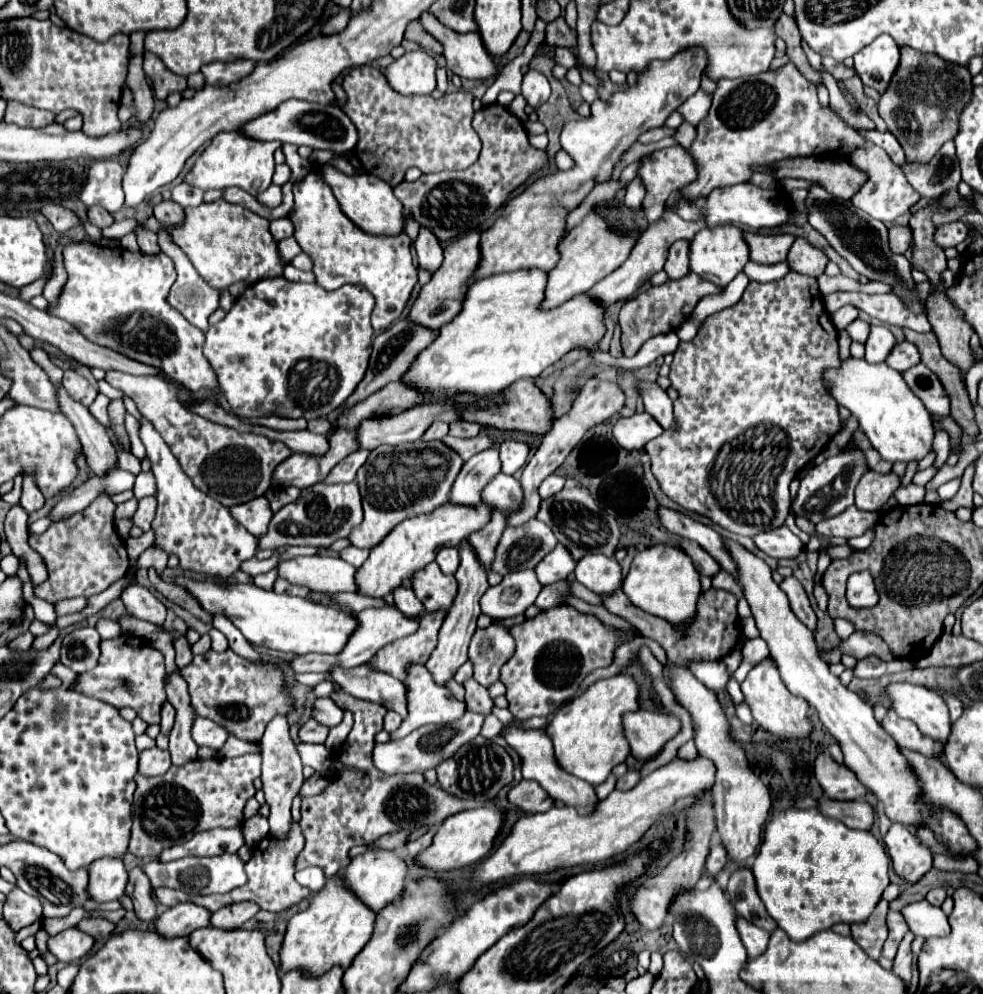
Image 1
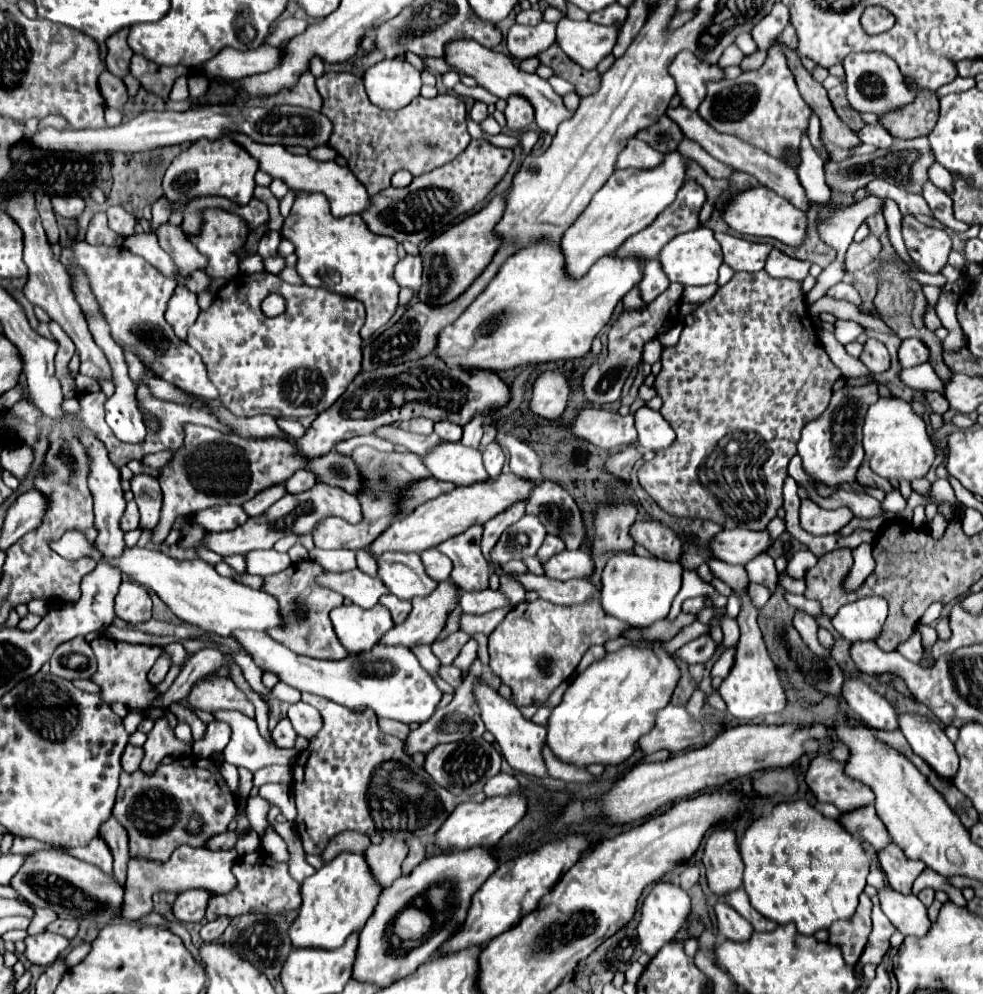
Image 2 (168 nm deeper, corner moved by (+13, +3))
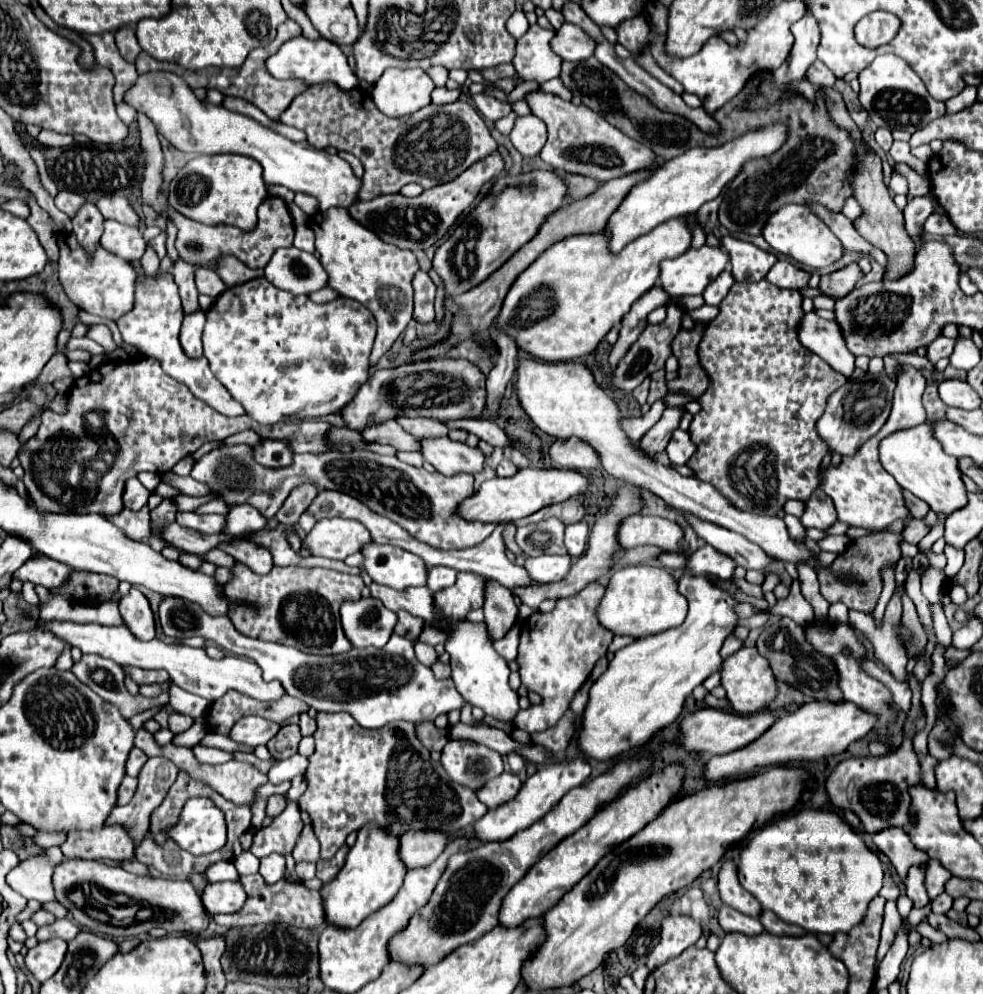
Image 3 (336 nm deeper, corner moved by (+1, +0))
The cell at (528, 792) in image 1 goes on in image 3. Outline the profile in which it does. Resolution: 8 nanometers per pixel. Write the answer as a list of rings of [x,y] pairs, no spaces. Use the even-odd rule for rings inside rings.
[[[501,773],[493,781],[489,781],[483,789],[477,791],[477,797],[489,807],[497,807],[505,801],[511,801],[521,789],[521,779],[515,773]]]

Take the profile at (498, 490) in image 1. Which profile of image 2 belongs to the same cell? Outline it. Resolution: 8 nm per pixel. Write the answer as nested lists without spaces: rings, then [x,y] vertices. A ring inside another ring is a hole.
[[[441,442],[441,444],[433,446],[423,456],[423,464],[437,480],[447,480],[457,486],[471,486],[471,482],[483,482],[489,478],[487,470],[483,468],[483,462],[481,462],[481,452],[477,448],[463,446],[461,442]]]

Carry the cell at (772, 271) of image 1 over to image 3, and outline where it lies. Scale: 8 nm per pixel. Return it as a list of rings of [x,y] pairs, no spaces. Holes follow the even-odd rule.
[[[729,269],[723,271],[723,273],[721,273],[713,283],[709,283],[709,287],[705,289],[705,293],[703,293],[705,303],[717,307],[717,305],[723,301],[723,297],[727,297],[727,293],[729,293],[729,289],[731,289],[733,283],[735,283],[733,273],[731,273]]]

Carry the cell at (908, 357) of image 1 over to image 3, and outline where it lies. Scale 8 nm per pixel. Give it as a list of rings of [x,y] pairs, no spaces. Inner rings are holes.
[[[939,335],[935,341],[931,341],[931,345],[927,347],[927,359],[935,365],[939,359],[943,357],[949,357],[953,353],[953,345],[955,345],[955,339],[947,339],[943,335]]]

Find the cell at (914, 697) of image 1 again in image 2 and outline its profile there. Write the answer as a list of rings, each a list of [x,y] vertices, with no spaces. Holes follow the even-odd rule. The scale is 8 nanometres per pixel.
[[[901,714],[899,730],[911,744],[913,752],[921,756],[931,770],[945,780],[953,780],[959,768],[959,756],[953,742],[937,726],[935,720],[919,714]]]

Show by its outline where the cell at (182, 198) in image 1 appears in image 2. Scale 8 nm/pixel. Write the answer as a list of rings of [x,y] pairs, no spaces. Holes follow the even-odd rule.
[[[161,198],[159,202],[153,204],[153,220],[151,220],[151,232],[155,232],[161,224],[169,220],[169,202]]]

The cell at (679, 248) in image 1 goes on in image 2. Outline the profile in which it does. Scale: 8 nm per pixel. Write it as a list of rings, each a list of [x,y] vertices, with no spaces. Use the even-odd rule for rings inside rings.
[[[649,260],[645,264],[645,272],[643,272],[643,280],[639,282],[639,290],[641,290],[641,298],[649,304],[653,302],[661,292],[665,292],[669,286],[667,276],[663,274],[661,266],[657,260]]]

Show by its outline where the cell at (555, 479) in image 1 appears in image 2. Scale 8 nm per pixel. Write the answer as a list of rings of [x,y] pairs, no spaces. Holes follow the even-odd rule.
[[[497,432],[495,442],[509,452],[509,456],[511,456],[511,472],[513,474],[521,474],[521,478],[541,480],[539,458],[527,444],[519,442],[511,434],[501,434],[501,432]]]

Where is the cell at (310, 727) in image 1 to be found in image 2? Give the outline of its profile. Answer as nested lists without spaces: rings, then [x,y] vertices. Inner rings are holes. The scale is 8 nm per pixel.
[[[289,718],[279,720],[279,724],[271,730],[271,738],[273,738],[275,746],[281,746],[281,748],[291,748],[291,746],[295,744],[297,734],[295,734],[295,730],[293,730]]]

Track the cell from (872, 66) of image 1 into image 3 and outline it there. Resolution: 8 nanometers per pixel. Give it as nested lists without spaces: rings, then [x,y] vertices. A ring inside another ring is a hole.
[[[895,55],[875,57],[875,61],[859,73],[859,85],[861,85],[859,89],[861,107],[869,113],[871,121],[877,127],[915,133],[919,127],[927,125],[931,119],[945,115],[945,103],[935,101],[927,93],[921,77],[901,57],[895,57]]]

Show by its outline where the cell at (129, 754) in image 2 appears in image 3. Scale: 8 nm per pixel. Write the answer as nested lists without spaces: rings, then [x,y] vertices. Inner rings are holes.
[[[133,747],[131,753],[129,753],[129,759],[127,759],[127,769],[125,769],[127,775],[137,777],[139,775],[139,769],[145,765],[145,761],[147,761],[147,755],[141,749]]]

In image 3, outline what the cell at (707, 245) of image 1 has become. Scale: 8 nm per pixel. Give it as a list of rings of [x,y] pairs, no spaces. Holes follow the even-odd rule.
[[[703,245],[699,249],[687,249],[675,259],[661,263],[661,285],[671,295],[701,295],[705,287],[725,271],[729,253],[723,247]]]

